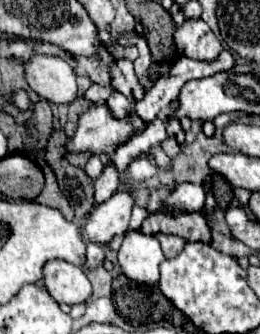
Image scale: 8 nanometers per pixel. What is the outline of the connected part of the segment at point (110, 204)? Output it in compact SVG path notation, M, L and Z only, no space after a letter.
M114 192L106 202L92 208L82 224L82 238L86 244L108 244L116 234L124 234L128 230L130 212L132 212L132 196L128 192Z

